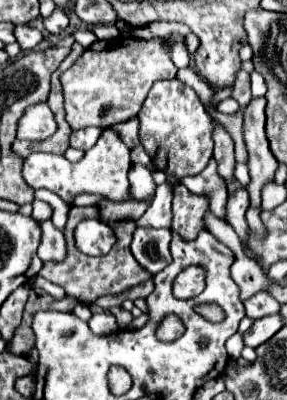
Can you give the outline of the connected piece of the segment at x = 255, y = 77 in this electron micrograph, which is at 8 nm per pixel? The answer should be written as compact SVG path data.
M252 72L252 74L250 74L250 78L252 78L252 96L254 96L254 98L264 96L264 94L266 94L264 78L262 78L258 72Z

